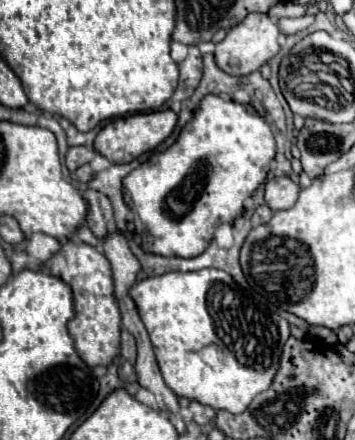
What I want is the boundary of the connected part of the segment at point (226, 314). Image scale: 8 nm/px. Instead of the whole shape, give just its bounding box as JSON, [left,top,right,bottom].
[129,269,291,413]

